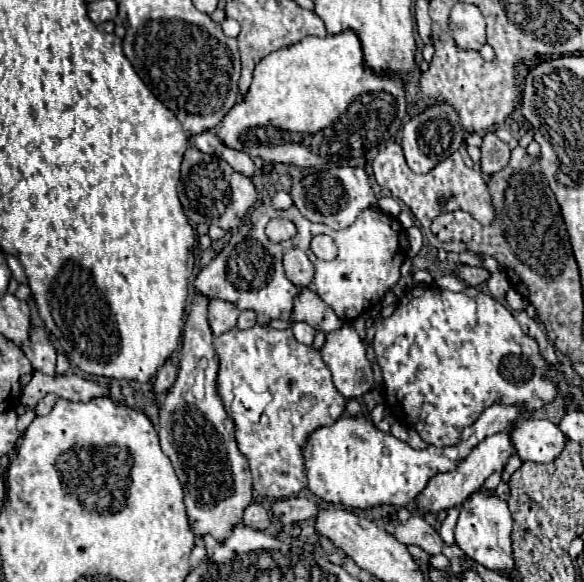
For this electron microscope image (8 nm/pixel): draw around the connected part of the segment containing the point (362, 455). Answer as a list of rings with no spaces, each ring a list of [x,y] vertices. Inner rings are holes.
[[[493,403],[491,407],[483,409],[473,425],[463,429],[461,443],[441,449],[429,445],[423,451],[409,447],[391,433],[381,433],[365,417],[341,417],[333,425],[317,427],[307,437],[303,447],[307,487],[319,499],[333,505],[353,509],[369,509],[375,505],[407,507],[437,471],[455,469],[455,465],[465,459],[479,441],[499,431],[507,431],[523,415],[523,409],[523,405]]]

